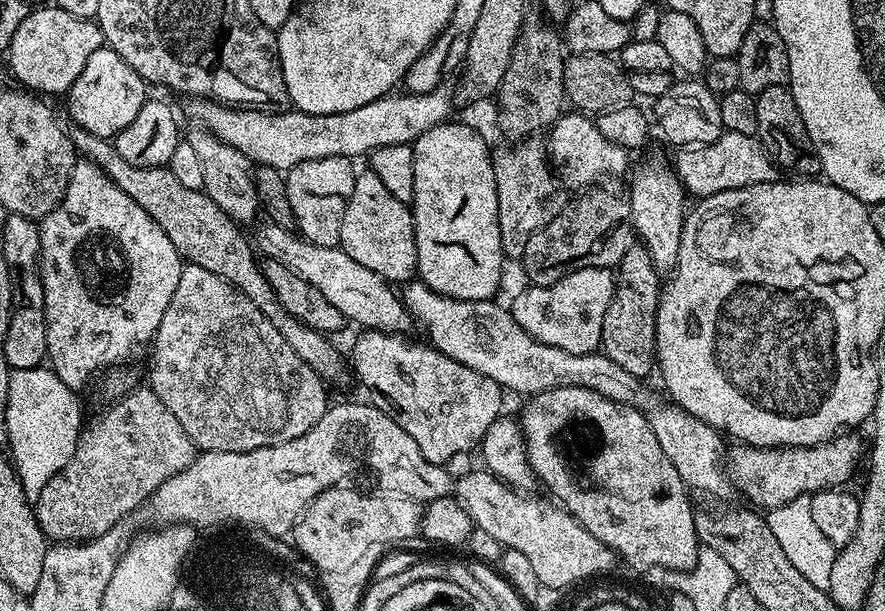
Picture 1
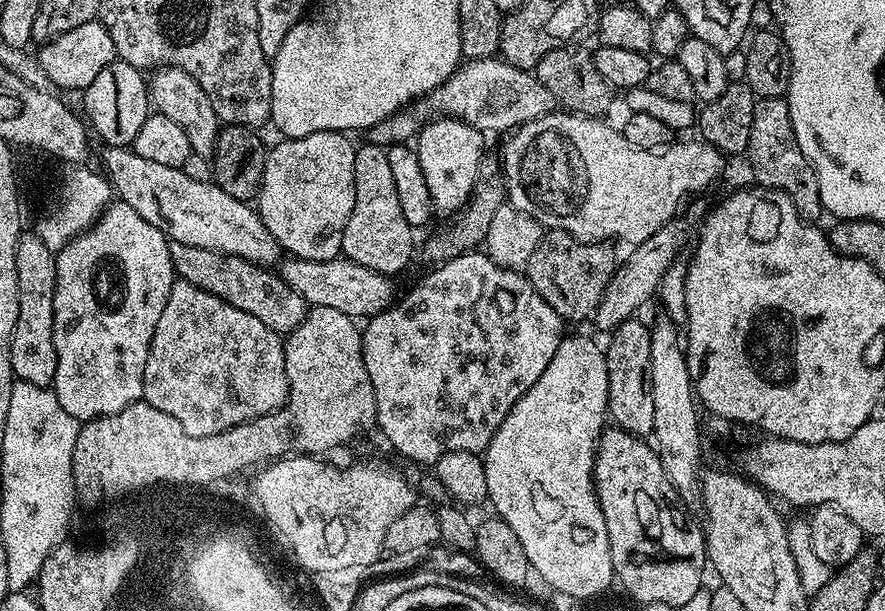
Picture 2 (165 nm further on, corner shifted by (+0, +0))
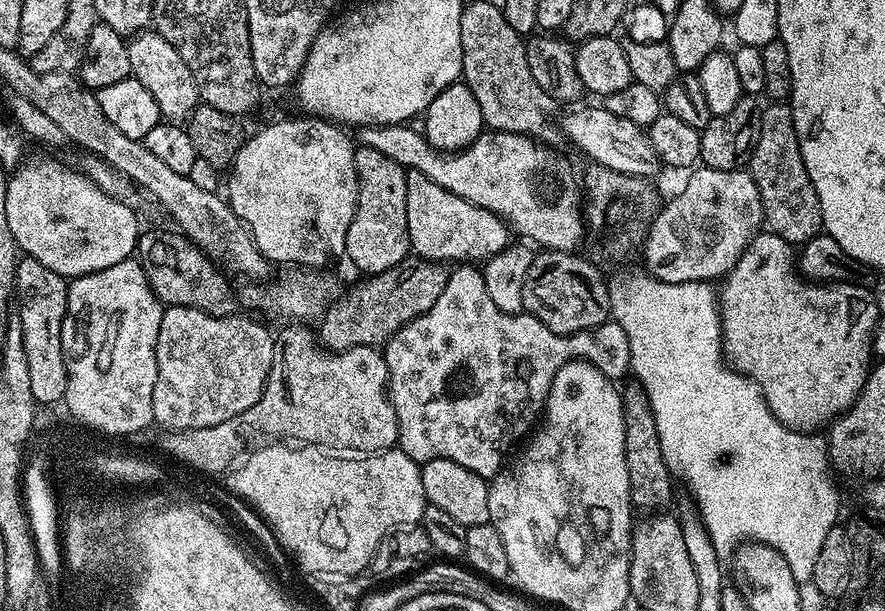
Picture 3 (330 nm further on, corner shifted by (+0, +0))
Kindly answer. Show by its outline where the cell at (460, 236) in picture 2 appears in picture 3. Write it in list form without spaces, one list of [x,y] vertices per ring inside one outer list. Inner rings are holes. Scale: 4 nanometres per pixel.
[[[409,258],[398,262],[385,272],[368,276],[360,288],[352,288],[344,297],[341,295],[330,304],[324,315],[319,317],[318,339],[329,352],[345,352],[354,346],[383,346],[402,326],[414,322],[446,290],[449,269],[443,263],[434,260]]]

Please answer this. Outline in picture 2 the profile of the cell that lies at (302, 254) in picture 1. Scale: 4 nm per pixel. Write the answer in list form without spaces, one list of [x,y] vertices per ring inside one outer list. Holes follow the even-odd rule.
[[[108,146],[103,150],[105,152],[100,156],[104,163],[102,172],[113,193],[123,204],[130,206],[130,210],[138,210],[150,226],[158,226],[169,241],[202,246],[202,250],[237,256],[261,266],[275,265],[281,259],[279,242],[274,234],[270,234],[266,222],[262,222],[259,211],[251,203],[232,198],[212,180],[198,181],[191,179],[182,168],[149,162],[147,158],[142,158],[142,154],[132,151],[131,147]]]

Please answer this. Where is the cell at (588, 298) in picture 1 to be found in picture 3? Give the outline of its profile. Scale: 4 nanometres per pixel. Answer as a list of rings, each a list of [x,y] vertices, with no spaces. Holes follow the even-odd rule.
[[[700,166],[689,171],[687,176],[688,181],[681,186],[680,193],[669,204],[667,201],[652,219],[648,234],[642,241],[643,267],[649,276],[662,282],[716,282],[728,275],[748,241],[761,231],[764,224],[762,198],[748,170],[735,168],[727,172]]]

